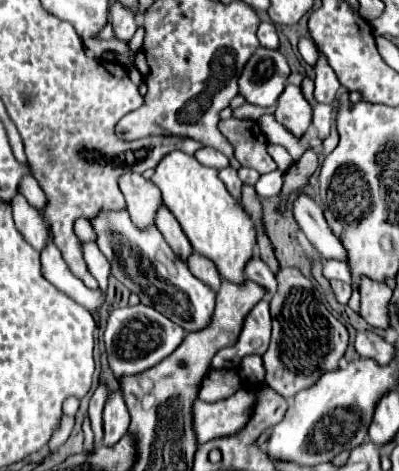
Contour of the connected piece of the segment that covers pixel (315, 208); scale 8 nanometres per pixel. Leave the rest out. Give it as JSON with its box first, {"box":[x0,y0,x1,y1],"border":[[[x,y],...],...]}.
{"box":[294,195,346,261],"border":[[[300,195],[294,201],[294,217],[308,241],[326,259],[346,261],[346,247],[342,245],[342,241],[338,241],[338,237],[334,237],[334,233],[330,233],[322,207],[316,201],[312,201],[308,195]]]}

